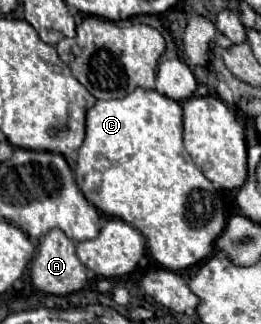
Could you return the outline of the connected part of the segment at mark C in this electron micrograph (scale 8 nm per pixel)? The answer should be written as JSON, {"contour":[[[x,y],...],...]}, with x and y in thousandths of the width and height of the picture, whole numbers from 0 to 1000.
{"contour":[[[517,272],[502,290],[487,290],[464,309],[372,309],[356,333],[333,340],[333,414],[326,414],[326,438],[303,457],[303,488],[295,488],[295,519],[287,519],[287,556],[310,580],[310,593],[326,599],[326,611],[395,660],[456,673],[502,698],[517,698],[563,741],[571,778],[579,790],[640,833],[686,840],[709,833],[724,821],[747,821],[762,809],[778,809],[785,796],[801,796],[824,772],[824,735],[839,735],[839,722],[854,716],[854,698],[870,685],[862,673],[862,623],[847,593],[816,574],[816,562],[801,562],[778,531],[732,500],[732,481],[716,475],[709,451],[701,451],[701,340],[693,321],[670,309],[648,309],[640,296],[609,290],[602,278],[548,278],[548,272]]]}

